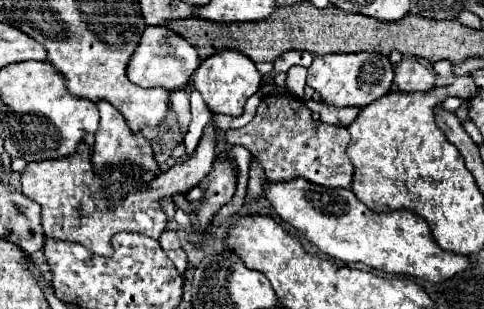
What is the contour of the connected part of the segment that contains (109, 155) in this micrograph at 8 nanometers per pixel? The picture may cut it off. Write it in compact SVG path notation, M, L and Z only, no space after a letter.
M98 102L96 104L100 110L100 128L96 132L96 144L92 148L92 166L96 172L100 172L102 168L108 166L120 166L120 164L128 164L128 166L138 166L138 170L142 172L152 172L152 174L160 174L160 166L154 160L154 152L148 144L148 140L142 134L134 134L130 132L124 116L120 112L116 112L116 108L108 102Z

